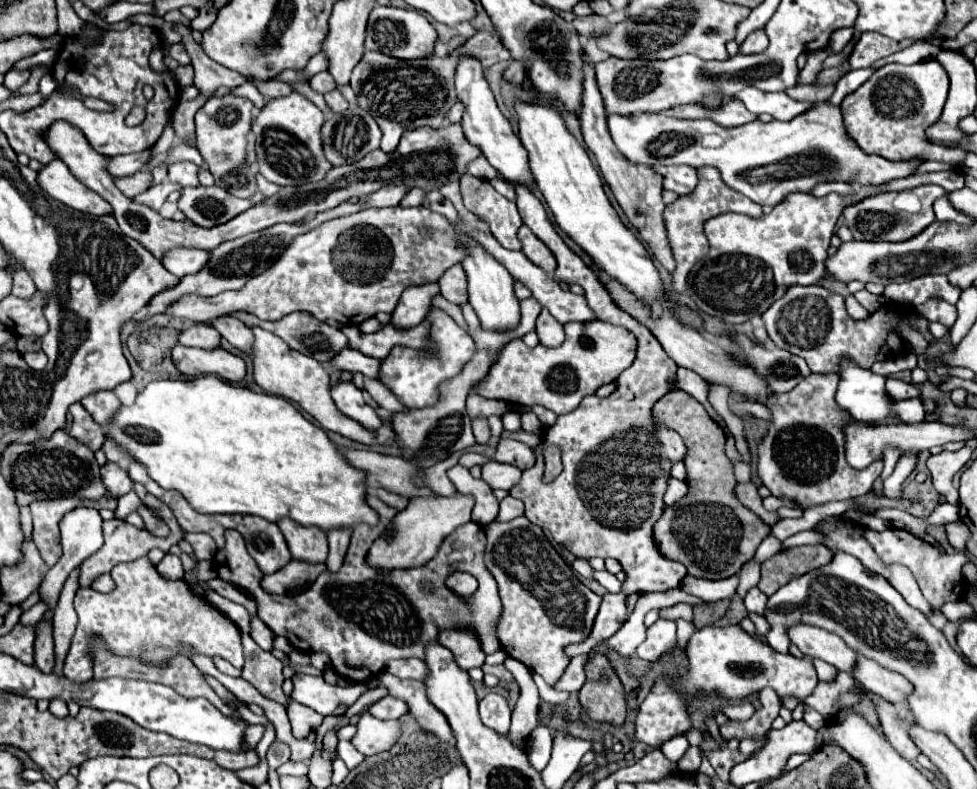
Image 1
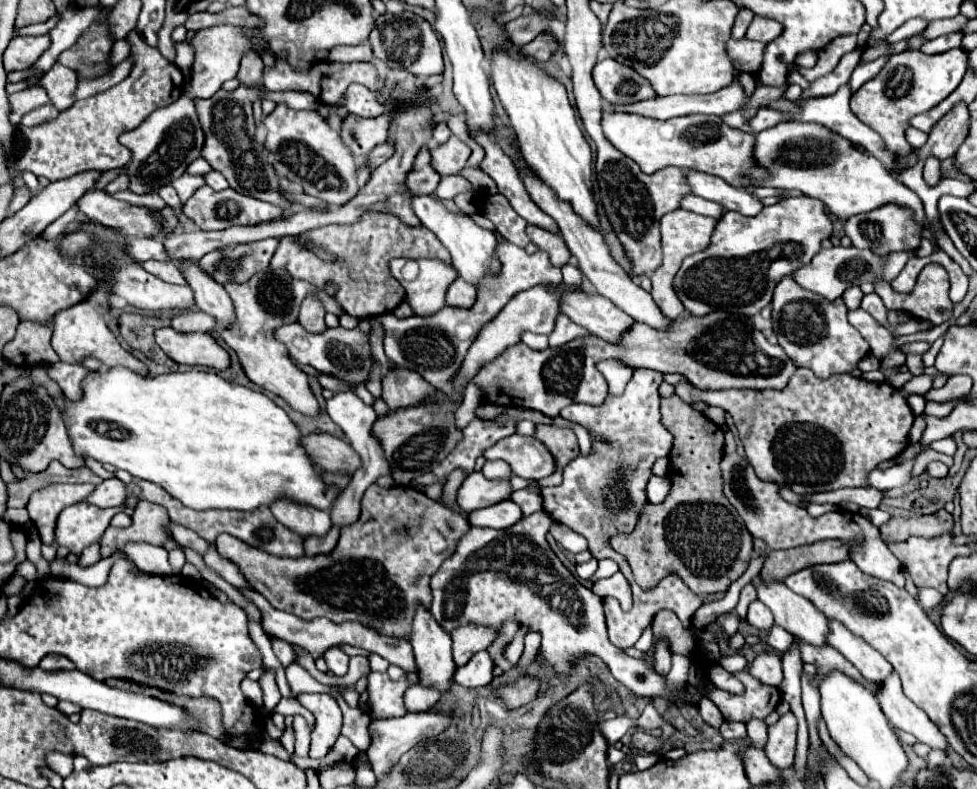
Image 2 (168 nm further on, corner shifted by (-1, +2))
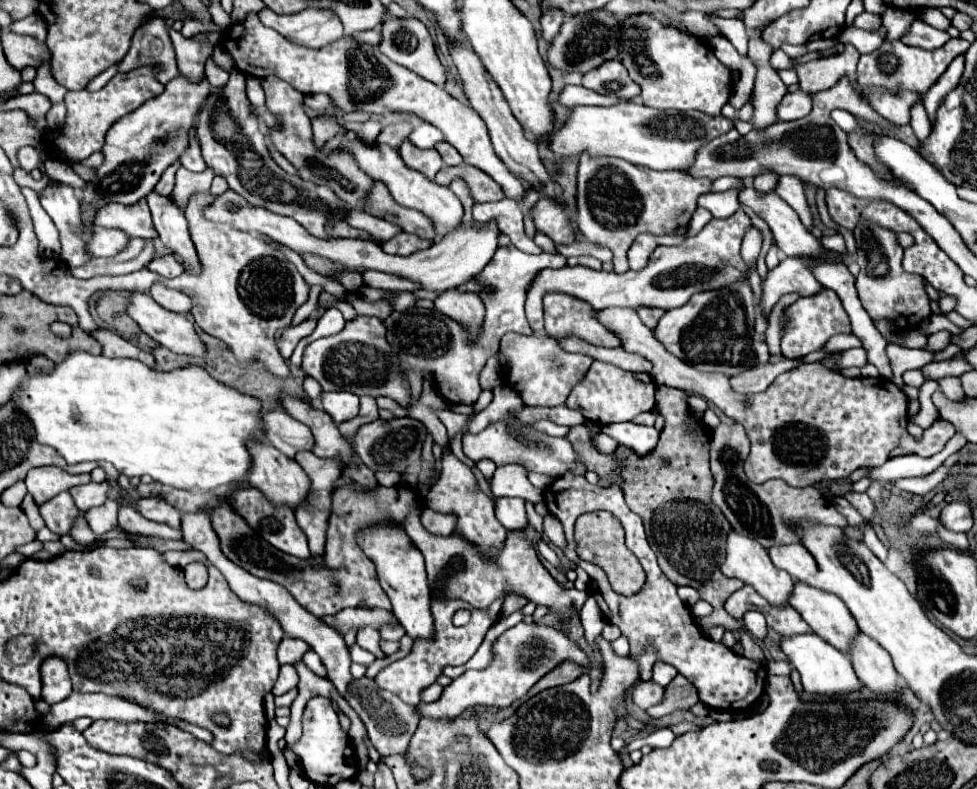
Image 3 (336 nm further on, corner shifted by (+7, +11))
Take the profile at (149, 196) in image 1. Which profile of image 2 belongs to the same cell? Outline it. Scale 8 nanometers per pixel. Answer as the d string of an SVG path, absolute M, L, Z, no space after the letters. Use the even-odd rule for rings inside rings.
M184 173L184 175L178 177L176 181L172 181L172 187L178 191L182 203L186 203L186 201L194 195L194 191L196 191L198 187L202 187L202 185L206 185L204 175L190 175L190 173Z

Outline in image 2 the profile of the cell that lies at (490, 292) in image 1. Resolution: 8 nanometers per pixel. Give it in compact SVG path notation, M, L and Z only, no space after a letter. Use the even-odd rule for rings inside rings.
M414 195L412 197L412 209L414 209L416 217L422 221L422 225L426 225L442 241L442 245L450 251L452 265L464 281L478 285L478 281L484 275L496 273L500 269L500 263L494 257L494 249L496 249L494 233L478 227L468 215L450 213L438 199L434 199L430 195Z

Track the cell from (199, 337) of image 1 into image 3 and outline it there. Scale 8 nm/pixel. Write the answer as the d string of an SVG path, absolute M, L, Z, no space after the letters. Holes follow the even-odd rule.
M154 284L150 292L152 292L152 298L162 308L166 308L170 312L176 312L176 314L184 314L186 316L192 310L192 300L186 294L178 292L178 290L170 290L170 288L162 286L162 284Z

